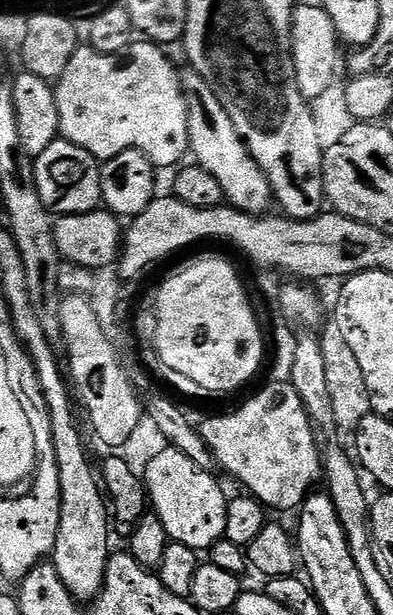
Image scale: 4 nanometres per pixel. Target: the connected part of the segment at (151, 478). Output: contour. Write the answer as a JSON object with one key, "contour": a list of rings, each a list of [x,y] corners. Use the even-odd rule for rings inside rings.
{"contour":[[[174,447],[164,449],[142,468],[142,483],[148,493],[151,511],[162,522],[164,535],[169,541],[207,550],[214,542],[225,539],[229,497],[215,480],[213,473],[196,466],[184,453]]]}

